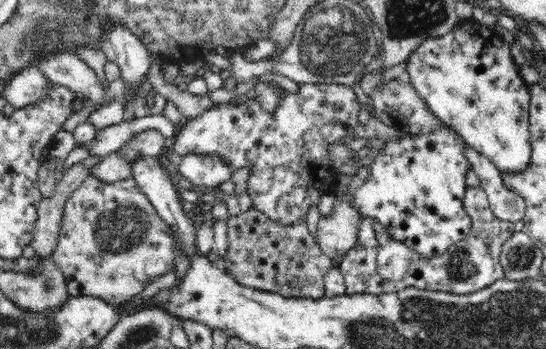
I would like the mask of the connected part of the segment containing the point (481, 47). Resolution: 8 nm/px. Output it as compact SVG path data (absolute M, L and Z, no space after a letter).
M460 20L446 34L427 38L409 54L405 62L406 72L415 91L442 124L452 127L466 144L490 159L502 173L517 173L530 164L528 84L522 80L519 66L512 59L506 42L494 31L474 20Z

